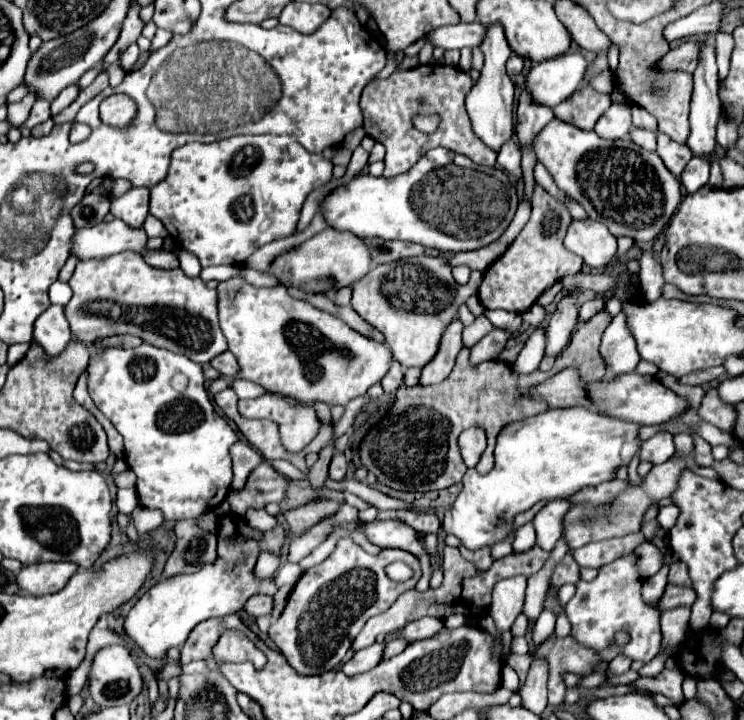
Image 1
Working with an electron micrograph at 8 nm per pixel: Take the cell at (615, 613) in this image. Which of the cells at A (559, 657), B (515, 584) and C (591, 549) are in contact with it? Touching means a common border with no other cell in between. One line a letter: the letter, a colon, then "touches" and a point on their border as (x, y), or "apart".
A: touches (586, 647)
B: apart
C: touches (615, 559)

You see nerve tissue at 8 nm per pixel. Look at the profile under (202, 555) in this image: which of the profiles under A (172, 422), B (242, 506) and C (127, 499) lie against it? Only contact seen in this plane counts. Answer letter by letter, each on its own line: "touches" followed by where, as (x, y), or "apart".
A: touches (184, 519)
B: apart
C: apart

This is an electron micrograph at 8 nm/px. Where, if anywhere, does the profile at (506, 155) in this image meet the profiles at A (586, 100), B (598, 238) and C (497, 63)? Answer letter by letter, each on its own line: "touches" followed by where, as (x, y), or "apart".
A: apart
B: apart
C: touches (504, 143)

